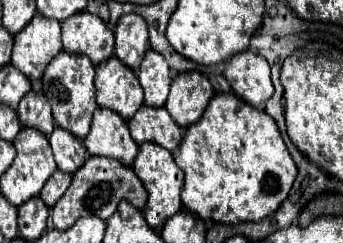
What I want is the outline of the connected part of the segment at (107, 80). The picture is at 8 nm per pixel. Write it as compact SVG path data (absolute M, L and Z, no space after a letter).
M115 55L95 67L97 105L131 119L143 105L143 89L137 75L123 65Z

